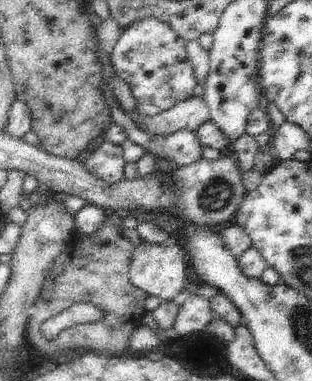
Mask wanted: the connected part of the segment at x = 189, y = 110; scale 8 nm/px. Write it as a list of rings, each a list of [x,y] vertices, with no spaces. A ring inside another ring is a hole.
[[[193,96],[173,109],[151,117],[137,115],[137,125],[149,135],[168,135],[178,130],[193,130],[195,133],[206,122],[211,120],[211,108],[201,96]]]

